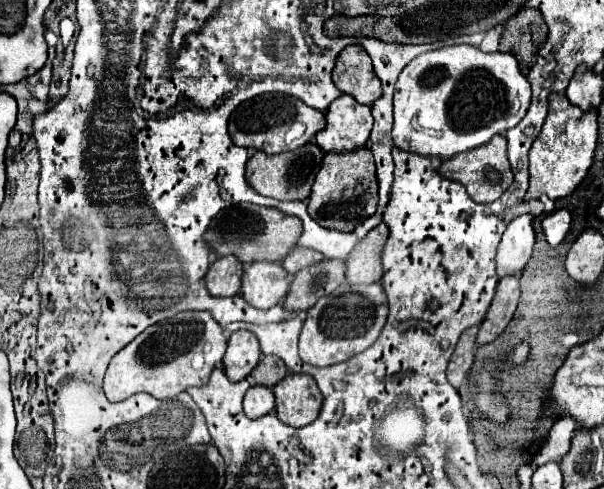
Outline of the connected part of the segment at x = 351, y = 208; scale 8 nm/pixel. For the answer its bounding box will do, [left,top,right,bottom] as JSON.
[308,149,378,233]

